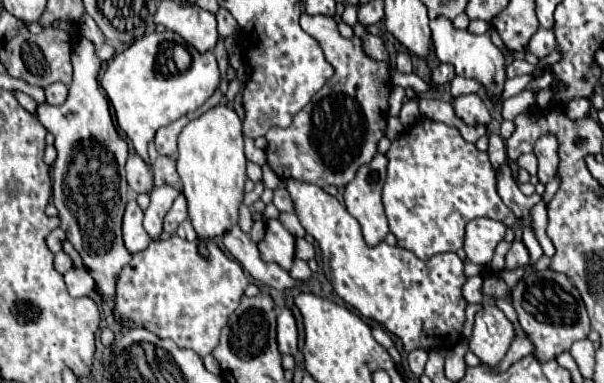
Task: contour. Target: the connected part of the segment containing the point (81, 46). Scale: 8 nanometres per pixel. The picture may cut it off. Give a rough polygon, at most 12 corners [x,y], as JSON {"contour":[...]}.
{"contour":[[87,38],[61,106],[53,204],[97,292],[115,298],[127,142]]}

